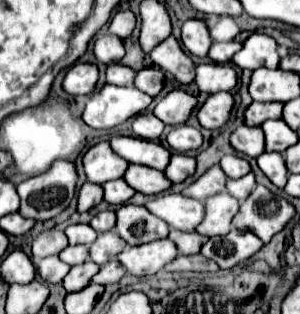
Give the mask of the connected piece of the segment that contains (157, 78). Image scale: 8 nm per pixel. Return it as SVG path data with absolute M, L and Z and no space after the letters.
M147 67L147 69L141 69L141 71L137 71L137 75L135 75L135 87L137 89L141 89L143 93L147 93L147 95L151 95L151 97L155 97L161 89L163 89L163 73L161 71L157 71L157 69L151 69L151 67Z

